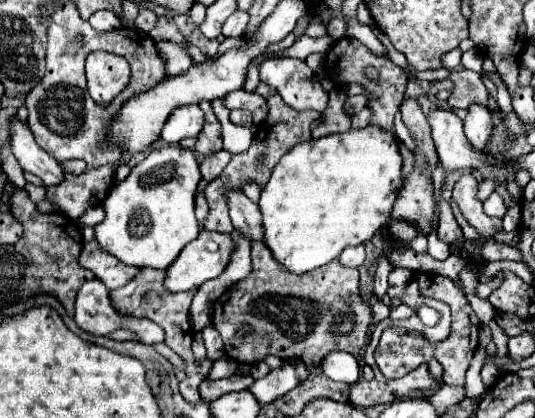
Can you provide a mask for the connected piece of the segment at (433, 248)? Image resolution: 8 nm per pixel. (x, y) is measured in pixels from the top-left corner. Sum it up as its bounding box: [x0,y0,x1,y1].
[427,201,450,261]

